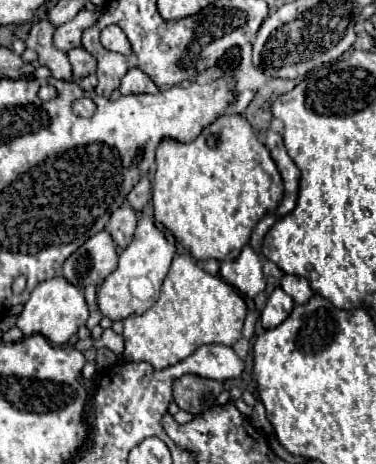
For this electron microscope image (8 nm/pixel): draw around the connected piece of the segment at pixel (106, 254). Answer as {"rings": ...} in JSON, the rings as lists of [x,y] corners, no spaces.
{"rings":[[[100,230],[64,262],[62,274],[74,286],[84,288],[88,284],[100,284],[116,264],[116,244],[108,230]]]}

